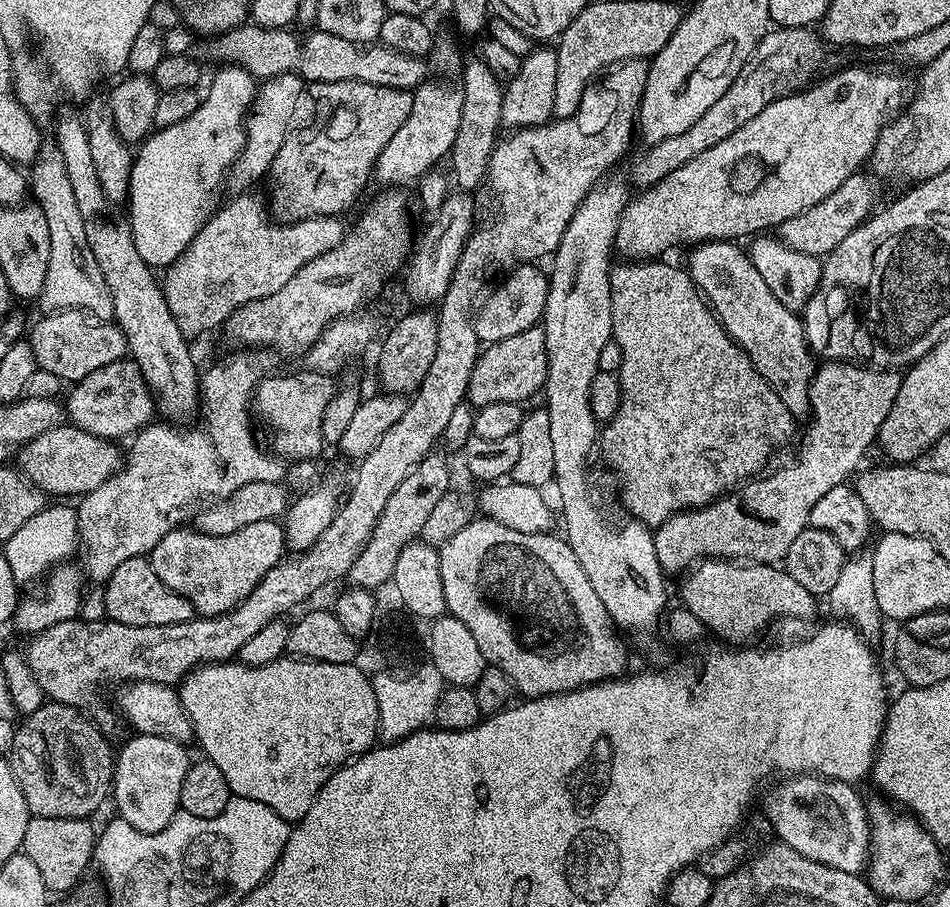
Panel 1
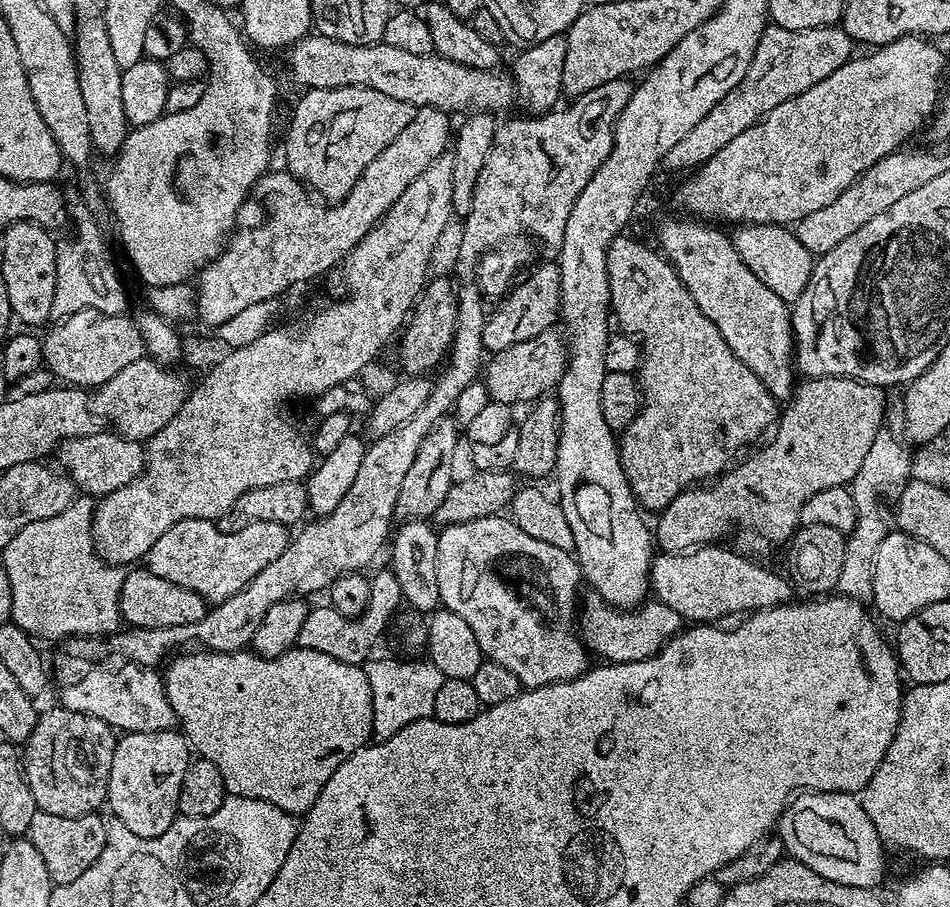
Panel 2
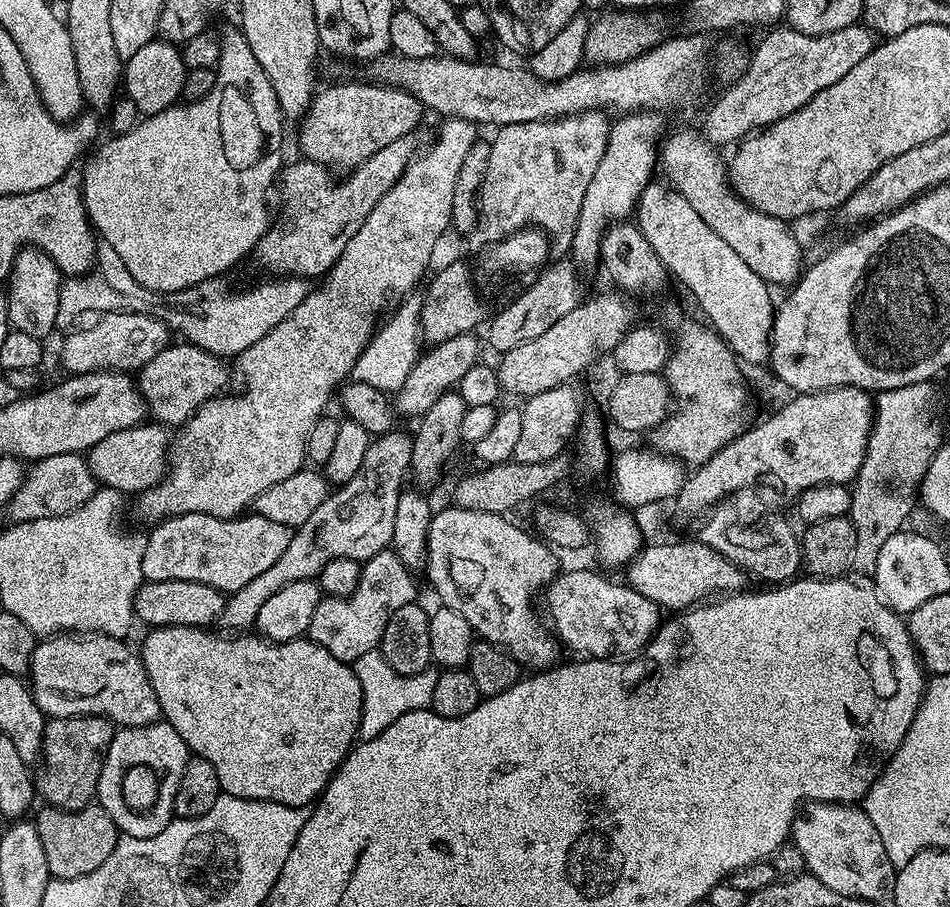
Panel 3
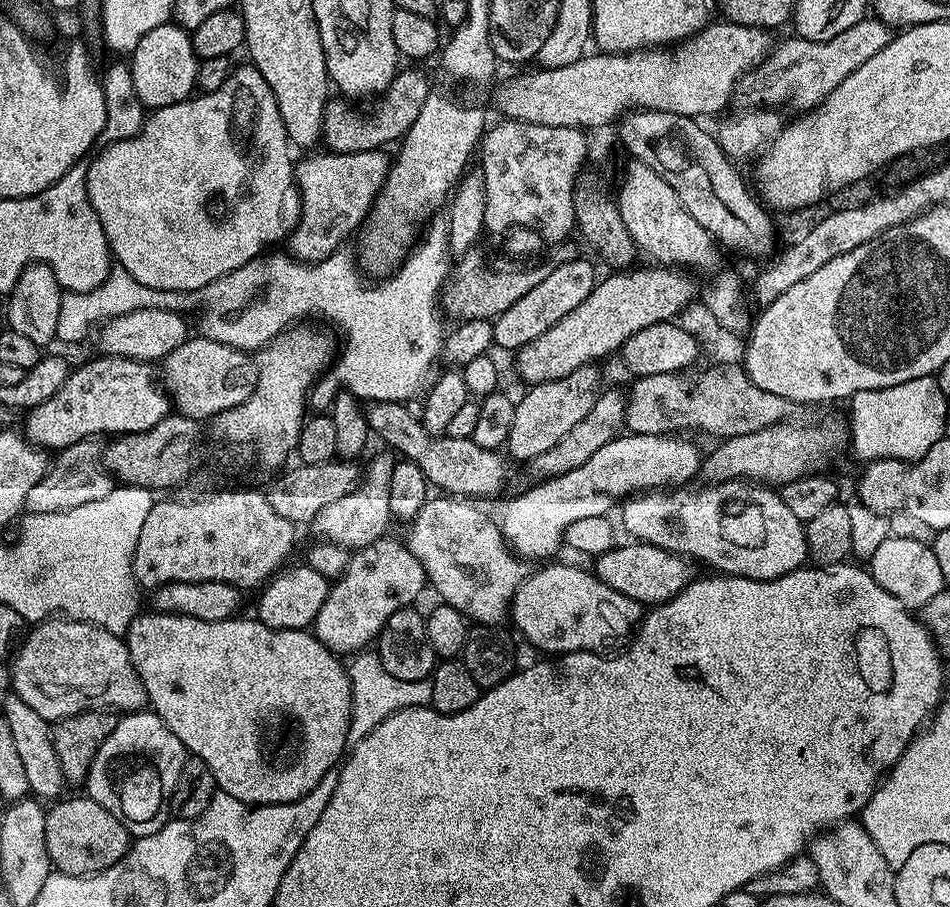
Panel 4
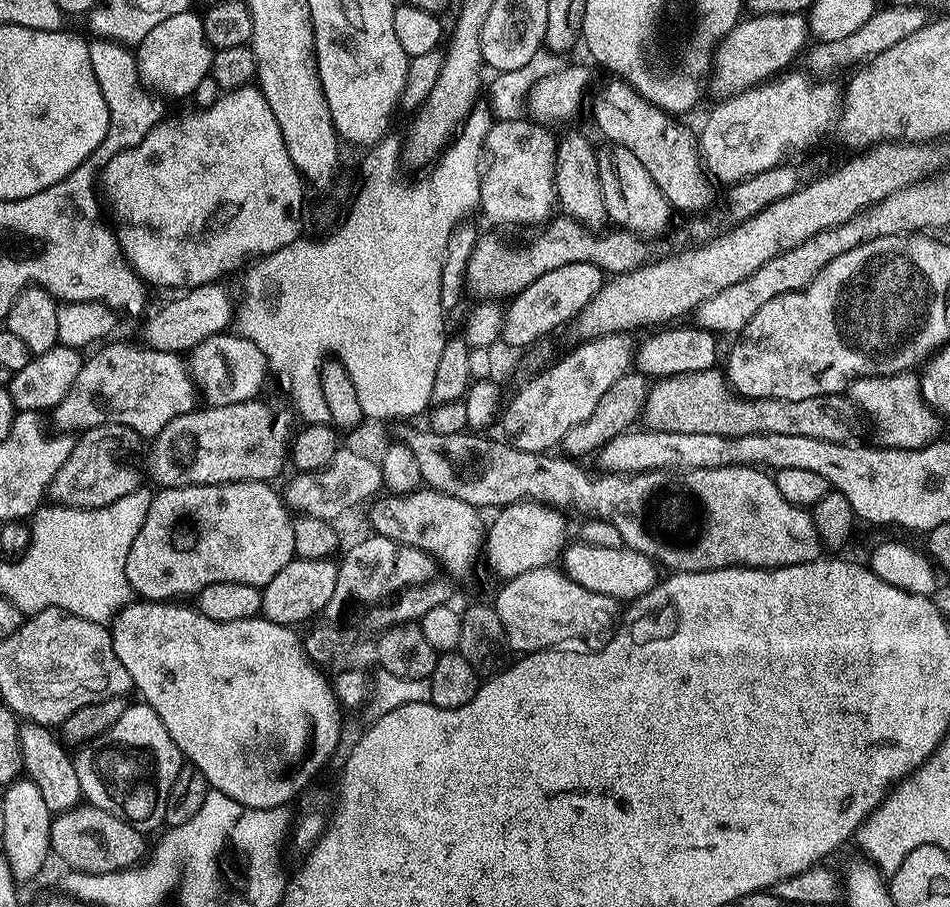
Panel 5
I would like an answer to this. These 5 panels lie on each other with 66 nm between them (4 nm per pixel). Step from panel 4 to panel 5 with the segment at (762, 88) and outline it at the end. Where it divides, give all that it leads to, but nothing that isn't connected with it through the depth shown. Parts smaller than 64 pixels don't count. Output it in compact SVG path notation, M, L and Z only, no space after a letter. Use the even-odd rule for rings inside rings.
M896 4L893 8L877 7L876 13L866 18L866 22L862 22L862 26L854 30L854 34L846 34L846 38L838 38L834 42L817 43L815 45L817 48L809 47L806 52L809 68L807 71L824 76L820 78L828 78L831 72L836 72L839 68L851 69L853 66L863 65L878 54L882 54L882 50L890 50L890 46L902 42L902 38L910 38L910 34L922 30L922 26L929 23L929 20L929 13L923 8L913 8L906 4L905 6Z

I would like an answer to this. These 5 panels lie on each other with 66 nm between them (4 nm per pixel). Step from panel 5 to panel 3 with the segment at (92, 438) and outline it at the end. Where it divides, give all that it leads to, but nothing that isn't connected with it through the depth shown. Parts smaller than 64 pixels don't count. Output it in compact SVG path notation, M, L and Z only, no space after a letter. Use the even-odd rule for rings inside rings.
M79 452L54 454L50 458L35 461L25 471L18 490L8 500L6 515L12 522L30 522L38 518L54 518L78 510L98 491L94 474L87 459Z

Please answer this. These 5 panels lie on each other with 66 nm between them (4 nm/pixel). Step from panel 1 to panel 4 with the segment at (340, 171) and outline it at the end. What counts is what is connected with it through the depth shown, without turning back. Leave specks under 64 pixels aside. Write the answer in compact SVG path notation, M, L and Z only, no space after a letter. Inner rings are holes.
M397 71L395 78L390 82L390 86L386 91L375 101L376 105L372 108L372 113L369 116L356 116L356 112L352 108L347 108L343 104L343 99L333 99L328 107L324 109L324 130L322 133L323 143L334 152L370 152L379 149L381 146L388 146L393 142L399 141L410 130L410 126L414 126L414 118L418 118L418 113L422 110L422 102L426 102L430 91L428 80L420 72L404 72Z

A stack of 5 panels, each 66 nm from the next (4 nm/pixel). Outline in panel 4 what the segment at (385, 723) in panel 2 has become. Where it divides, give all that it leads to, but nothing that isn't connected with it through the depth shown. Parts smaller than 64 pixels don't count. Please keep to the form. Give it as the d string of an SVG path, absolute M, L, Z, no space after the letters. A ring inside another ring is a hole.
M361 650L351 657L352 664L347 665L348 681L352 687L352 709L350 710L350 730L348 731L348 743L354 745L374 726L378 726L390 714L394 714L403 708L423 708L432 703L432 681L415 680L414 682L402 682L402 678L394 678L386 666L382 666L380 655L375 650Z

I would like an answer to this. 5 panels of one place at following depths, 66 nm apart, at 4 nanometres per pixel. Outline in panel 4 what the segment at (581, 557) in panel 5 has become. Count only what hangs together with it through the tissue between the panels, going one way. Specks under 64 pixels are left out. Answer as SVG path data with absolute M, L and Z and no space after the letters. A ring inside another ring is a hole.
M621 543L594 560L594 575L606 586L618 590L618 594L626 594L626 598L636 600L641 606L655 606L666 603L677 596L687 584L692 583L693 565L685 557L676 556L673 552L667 552L653 544L628 543L632 544Z

